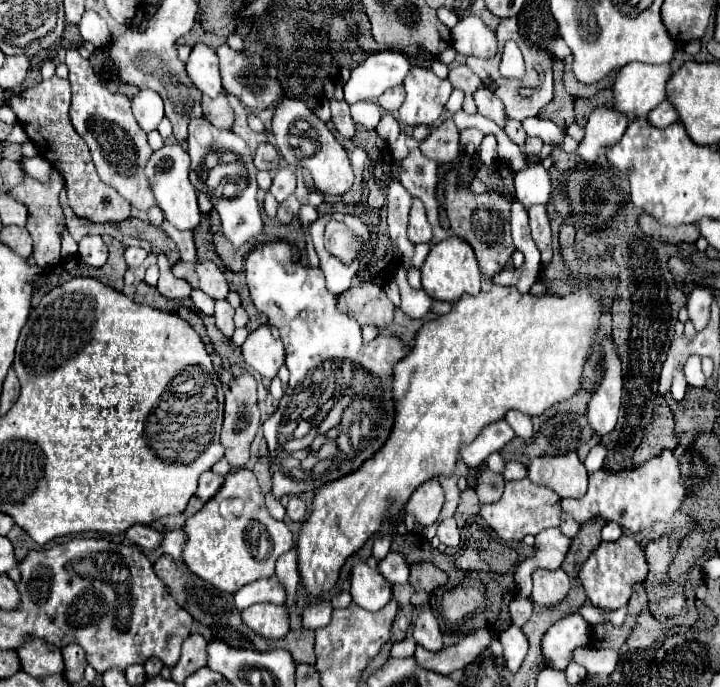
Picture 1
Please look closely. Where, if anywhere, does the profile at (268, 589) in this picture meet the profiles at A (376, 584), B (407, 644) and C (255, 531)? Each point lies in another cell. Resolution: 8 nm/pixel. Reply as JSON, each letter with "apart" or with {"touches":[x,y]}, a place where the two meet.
{"A":"apart","B":"apart","C":{"touches":[262,578]}}

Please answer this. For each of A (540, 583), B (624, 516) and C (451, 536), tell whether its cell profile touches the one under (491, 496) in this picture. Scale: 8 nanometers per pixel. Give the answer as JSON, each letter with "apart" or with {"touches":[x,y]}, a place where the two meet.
{"A":"apart","B":"apart","C":"apart"}

